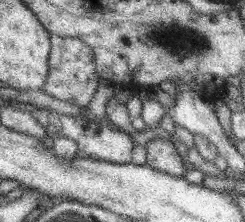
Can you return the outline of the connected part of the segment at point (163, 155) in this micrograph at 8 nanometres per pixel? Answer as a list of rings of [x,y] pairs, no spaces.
[[[154,138],[147,141],[144,147],[147,157],[146,166],[171,176],[183,177],[183,173],[186,172],[183,160],[169,140]]]

